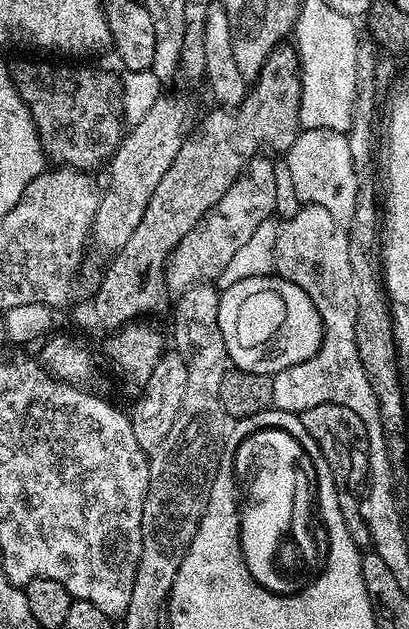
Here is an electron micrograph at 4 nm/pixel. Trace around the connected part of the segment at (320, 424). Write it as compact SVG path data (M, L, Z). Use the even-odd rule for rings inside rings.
M318 404L318 408L305 410L300 415L300 423L306 432L310 432L310 436L314 436L314 444L318 444L322 456L326 456L326 464L330 464L334 488L338 492L338 508L342 508L342 520L346 520L346 528L350 528L350 536L354 536L354 544L361 548L371 547L372 537L368 521L364 519L361 498L369 481L368 466L364 463L363 427L355 414L337 404ZM356 494L360 494L360 498Z

